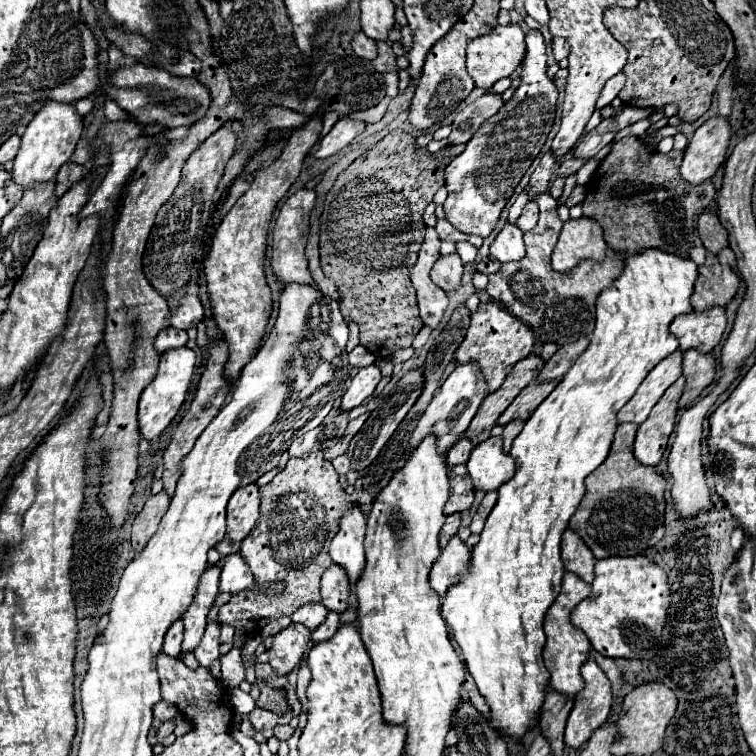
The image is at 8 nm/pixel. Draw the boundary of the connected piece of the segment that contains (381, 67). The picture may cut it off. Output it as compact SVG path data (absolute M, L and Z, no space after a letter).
M378 41L378 57L374 59L374 69L380 73L398 73L398 65L396 65L396 55L392 53L392 47L386 41Z

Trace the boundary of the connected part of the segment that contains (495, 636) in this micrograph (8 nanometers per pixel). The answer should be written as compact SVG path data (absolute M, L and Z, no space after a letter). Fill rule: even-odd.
M648 249L640 255L634 255L634 257L628 257L626 263L624 263L624 271L622 275L608 287L600 293L598 297L598 305L596 305L596 329L592 333L592 339L590 339L590 347L582 353L582 357L572 365L572 369L564 375L564 379L560 381L560 385L546 397L544 403L540 403L540 407L532 413L532 417L526 421L522 433L516 437L512 449L510 449L510 455L516 459L516 475L504 483L500 489L498 489L498 503L496 507L492 509L490 517L486 519L486 527L480 535L480 543L472 549L472 567L470 567L470 573L468 577L450 587L446 597L444 597L444 603L442 603L442 617L446 619L446 625L452 629L452 635L462 651L462 657L466 661L466 669L468 673L472 675L472 679L476 681L476 687L478 691L486 697L488 705L490 705L490 717L488 717L488 723L492 725L492 729L496 729L498 733L502 735L508 735L508 737L514 737L516 741L522 741L524 735L530 731L530 729L536 729L538 727L538 719L540 719L540 711L542 711L542 703L544 703L544 695L548 691L548 683L550 683L550 673L548 669L544 667L544 661L542 661L542 649L544 649L544 643L546 643L546 635L544 635L544 629L542 629L542 623L544 623L544 615L548 611L548 607L554 603L556 595L560 593L560 587L562 587L562 577L564 577L564 565L562 565L562 559L560 559L560 539L562 539L562 533L566 531L568 527L568 521L570 517L574 515L576 507L580 505L582 497L586 495L586 487L584 487L584 479L598 467L602 465L602 461L608 457L610 453L610 445L612 445L612 437L614 437L614 431L618 427L618 421L616 421L616 413L626 405L626 401L636 393L636 389L640 387L640 383L644 381L644 377L650 373L650 369L654 369L664 357L668 357L670 353L674 353L678 349L678 341L676 337L670 335L668 327L672 323L674 317L678 315L684 315L684 313L692 313L692 305L690 305L690 295L692 295L692 289L694 289L694 283L696 283L696 277L698 277L698 269L694 265L694 261L690 259L682 259L682 257L676 257L672 253L664 253L660 249Z

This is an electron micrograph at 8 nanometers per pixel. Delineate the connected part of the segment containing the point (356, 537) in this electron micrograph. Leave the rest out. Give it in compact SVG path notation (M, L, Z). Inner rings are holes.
M354 507L342 517L340 531L330 543L330 557L336 565L340 565L346 571L352 591L366 565L364 533L366 533L366 515L358 507Z

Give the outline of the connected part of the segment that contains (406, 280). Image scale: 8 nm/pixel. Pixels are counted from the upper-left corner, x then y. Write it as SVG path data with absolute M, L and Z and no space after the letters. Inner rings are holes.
M400 129L390 133L376 144L376 149L362 153L336 177L332 189L326 195L320 217L322 271L338 285L342 293L340 311L344 319L358 323L360 343L380 359L390 357L398 349L410 347L416 333L424 327L424 323L418 319L416 293L410 283L410 269L416 263L426 229L422 213L432 203L434 193L444 185L446 165L464 151L464 145L448 145L432 155L428 149L416 147L410 134L405 135Z

